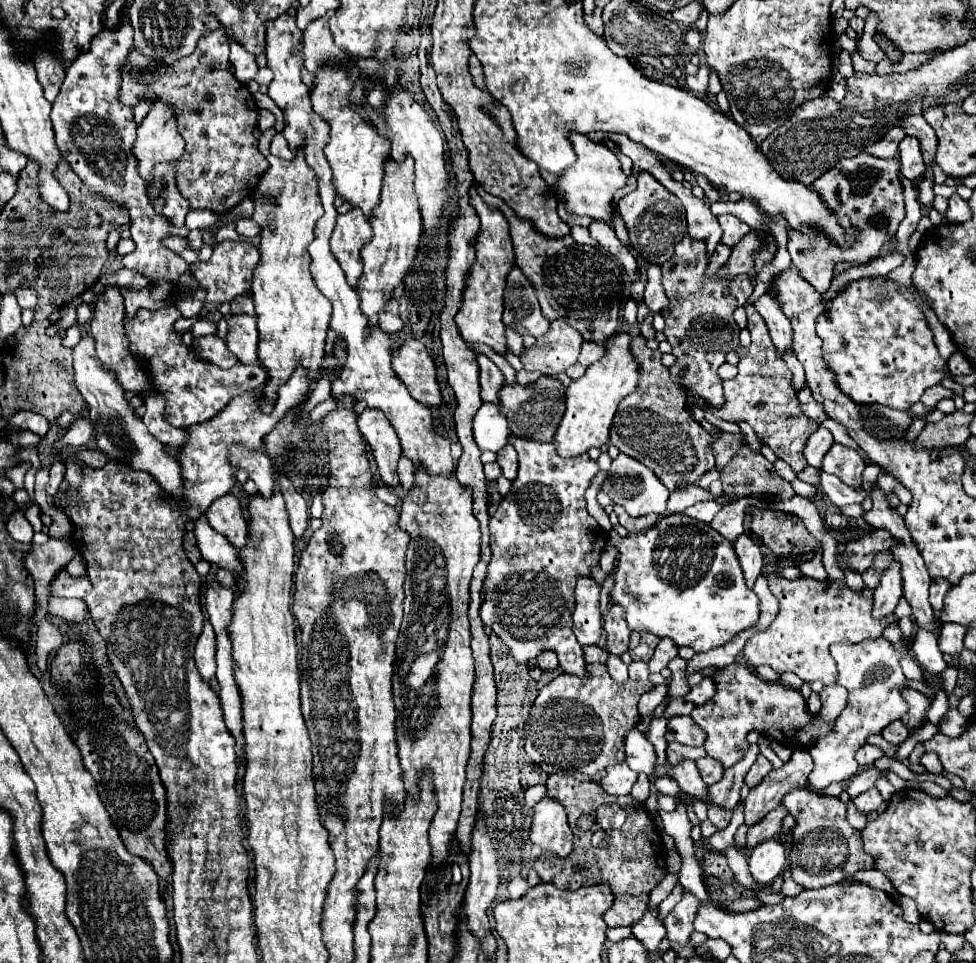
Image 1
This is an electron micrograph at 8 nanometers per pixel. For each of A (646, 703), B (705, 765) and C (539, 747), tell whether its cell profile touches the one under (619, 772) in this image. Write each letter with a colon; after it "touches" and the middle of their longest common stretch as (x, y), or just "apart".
A: apart
B: apart
C: touches (610, 767)

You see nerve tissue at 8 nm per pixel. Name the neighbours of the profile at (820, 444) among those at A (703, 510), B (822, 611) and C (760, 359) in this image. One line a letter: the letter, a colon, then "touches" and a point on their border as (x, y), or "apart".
A: apart
B: apart
C: touches (805, 445)

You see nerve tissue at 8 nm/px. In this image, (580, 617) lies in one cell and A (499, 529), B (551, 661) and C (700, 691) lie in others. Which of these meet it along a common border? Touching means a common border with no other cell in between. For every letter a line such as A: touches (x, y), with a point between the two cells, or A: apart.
A: touches (574, 608)
B: apart
C: apart

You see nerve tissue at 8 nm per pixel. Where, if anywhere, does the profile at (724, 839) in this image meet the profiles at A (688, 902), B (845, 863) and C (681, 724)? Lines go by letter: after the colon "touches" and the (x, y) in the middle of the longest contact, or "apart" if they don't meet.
A: apart
B: apart
C: apart

